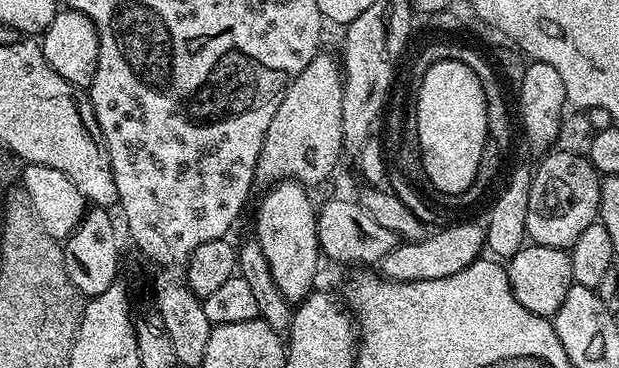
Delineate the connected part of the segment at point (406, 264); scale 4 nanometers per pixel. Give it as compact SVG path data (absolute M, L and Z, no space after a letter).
M454 224L451 228L442 228L439 232L431 231L421 240L400 242L397 247L380 261L380 272L387 280L399 280L400 282L424 282L436 278L452 278L452 274L460 274L468 266L472 266L474 260L483 255L486 245L486 229L478 224Z

